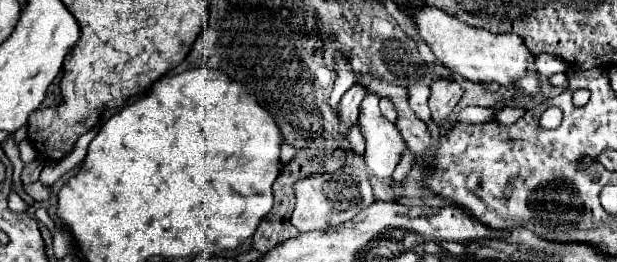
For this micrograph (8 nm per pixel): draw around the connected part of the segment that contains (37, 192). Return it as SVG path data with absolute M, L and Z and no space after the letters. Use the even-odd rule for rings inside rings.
M35 182L33 186L27 186L27 194L33 196L33 200L47 200L49 194L51 194L51 188L49 186L43 186L41 182Z

